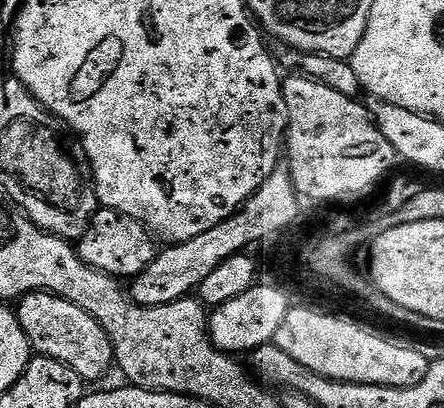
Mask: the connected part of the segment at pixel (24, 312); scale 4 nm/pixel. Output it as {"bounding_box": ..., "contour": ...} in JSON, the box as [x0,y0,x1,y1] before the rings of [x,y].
{"bounding_box":[16,292,116,382],"contour":[[[35,292],[21,295],[16,313],[39,355],[68,364],[87,382],[102,378],[116,362],[114,339],[85,307],[58,294]]]}

